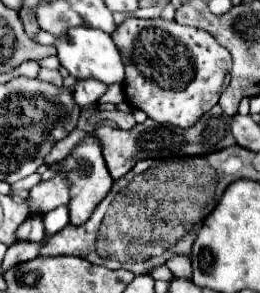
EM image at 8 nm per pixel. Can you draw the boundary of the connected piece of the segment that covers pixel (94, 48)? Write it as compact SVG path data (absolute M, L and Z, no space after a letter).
M83 26L69 28L63 36L57 36L55 48L57 48L59 64L63 68L67 68L73 78L97 78L97 80L105 82L107 86L121 84L125 78L121 54L119 54L117 46L113 44L111 36L103 30L91 30L91 28L83 28Z

